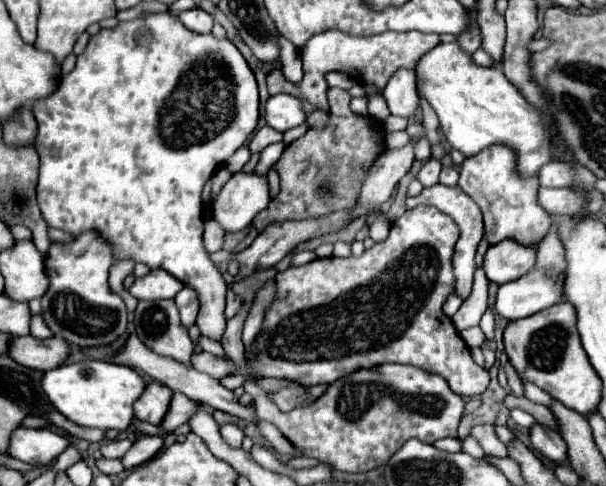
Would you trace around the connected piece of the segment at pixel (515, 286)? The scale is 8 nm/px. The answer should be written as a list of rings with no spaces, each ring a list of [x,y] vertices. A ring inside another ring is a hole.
[[[534,268],[526,276],[500,286],[496,310],[508,320],[532,316],[556,304],[564,294],[564,272],[552,268]]]

